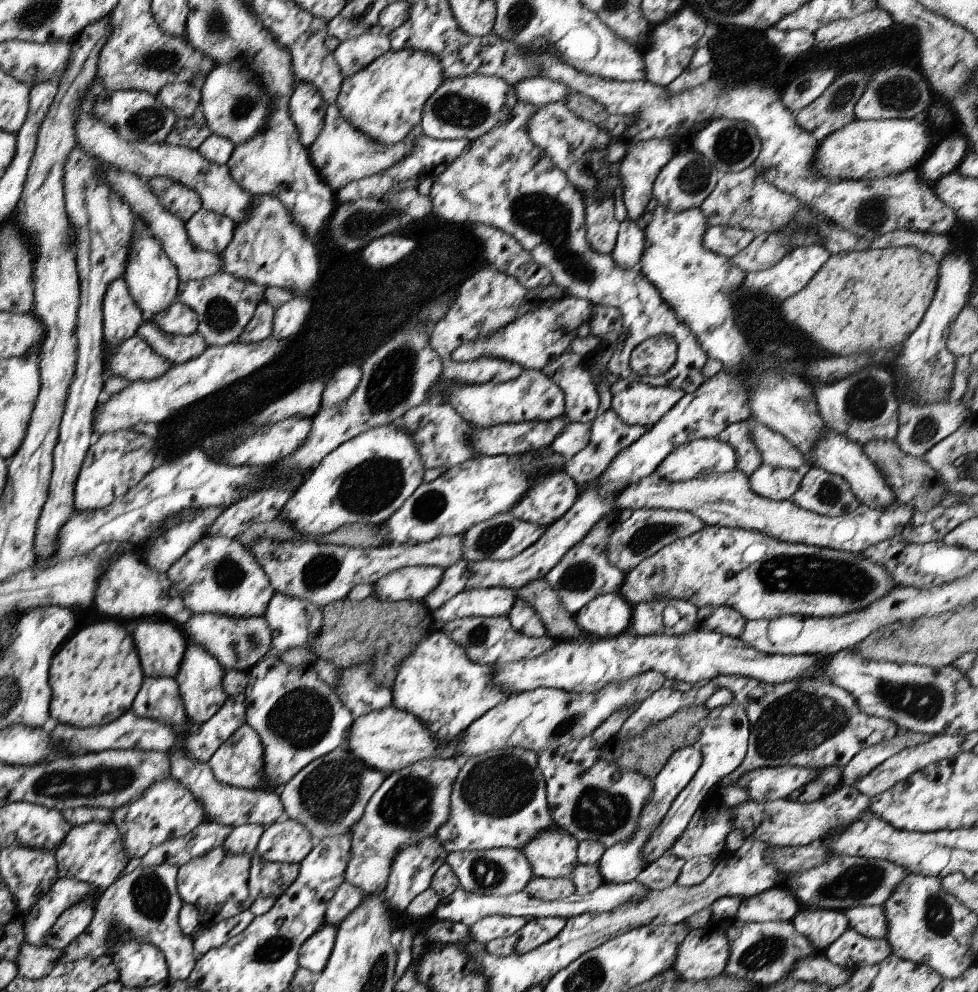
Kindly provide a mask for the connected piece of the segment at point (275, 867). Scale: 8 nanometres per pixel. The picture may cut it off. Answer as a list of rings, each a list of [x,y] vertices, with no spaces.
[[[256,851],[251,855],[249,893],[252,900],[279,897],[297,879],[301,866],[298,863],[267,861]]]

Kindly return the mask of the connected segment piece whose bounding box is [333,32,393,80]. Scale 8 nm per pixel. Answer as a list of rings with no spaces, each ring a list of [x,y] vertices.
[[[384,32],[366,33],[358,38],[348,39],[333,50],[333,55],[341,68],[343,80],[360,72],[379,56],[392,48],[390,36]]]

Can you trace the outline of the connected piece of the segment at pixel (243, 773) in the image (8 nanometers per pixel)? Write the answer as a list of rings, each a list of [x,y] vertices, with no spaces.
[[[244,723],[234,734],[222,744],[207,762],[216,777],[222,784],[243,789],[265,788],[264,747],[258,733],[247,723]]]

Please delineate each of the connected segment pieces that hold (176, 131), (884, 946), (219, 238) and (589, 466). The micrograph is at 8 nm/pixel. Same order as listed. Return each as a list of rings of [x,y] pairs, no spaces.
[[[199,106],[190,118],[177,118],[165,141],[175,147],[197,150],[212,133]]]
[[[848,928],[824,953],[832,964],[853,972],[884,960],[891,953],[891,946],[886,939],[871,939]]]
[[[202,207],[185,222],[190,242],[200,250],[220,255],[230,244],[235,230],[228,216],[216,214]]]
[[[611,408],[606,412],[598,413],[597,417],[591,422],[591,439],[588,446],[572,458],[566,459],[563,471],[577,482],[578,488],[584,488],[584,485],[598,479],[609,467],[613,458],[633,442],[636,442],[647,430],[648,428],[642,425],[624,424]]]

